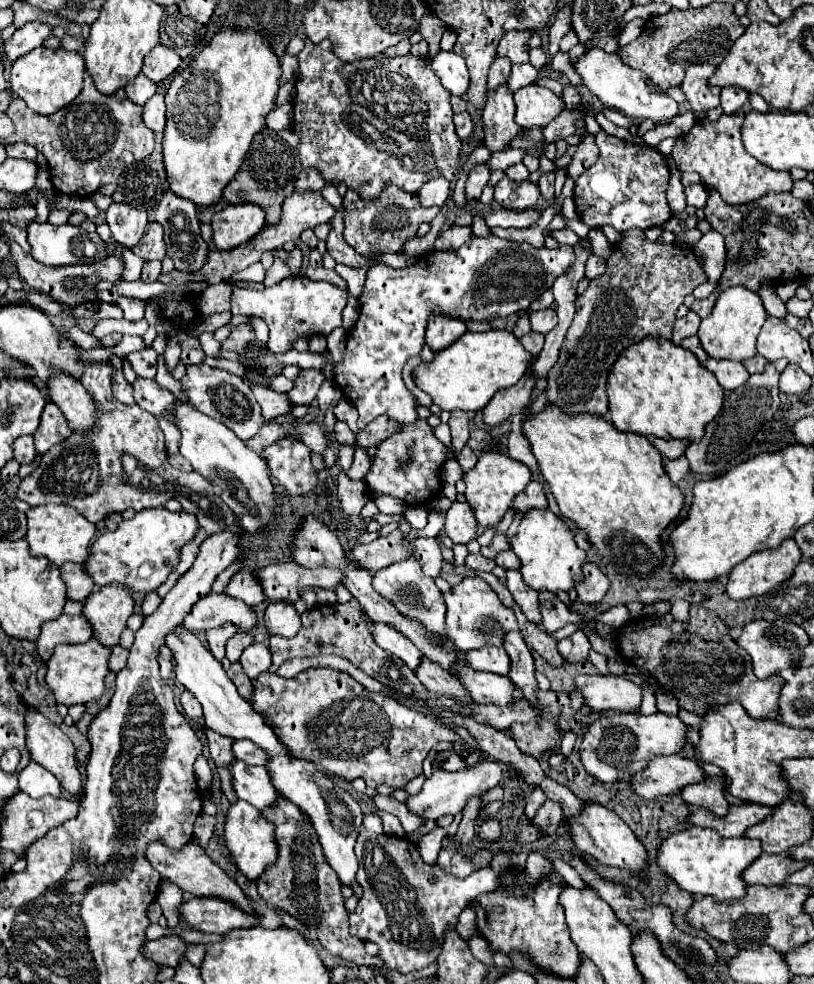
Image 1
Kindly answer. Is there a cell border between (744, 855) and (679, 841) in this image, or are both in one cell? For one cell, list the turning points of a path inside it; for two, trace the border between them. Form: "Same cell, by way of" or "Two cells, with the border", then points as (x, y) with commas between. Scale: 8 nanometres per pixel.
Same cell, by way of (693, 848)

